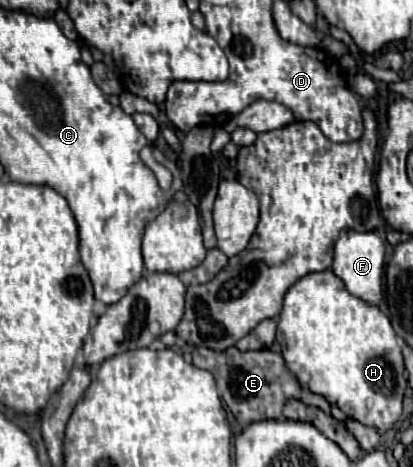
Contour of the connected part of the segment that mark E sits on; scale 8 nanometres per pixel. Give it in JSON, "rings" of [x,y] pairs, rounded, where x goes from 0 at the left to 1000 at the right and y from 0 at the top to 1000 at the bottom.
{"rings":[[[470,743],[465,777],[518,803],[533,850],[586,910],[605,910],[615,897],[678,893],[688,854],[697,850],[731,854],[746,867],[770,867],[780,880],[799,884],[794,859],[780,846],[736,833],[722,812],[692,790],[688,764],[678,756],[659,756],[654,747],[581,752],[576,743],[552,743],[547,752],[508,752],[499,743]]]}

